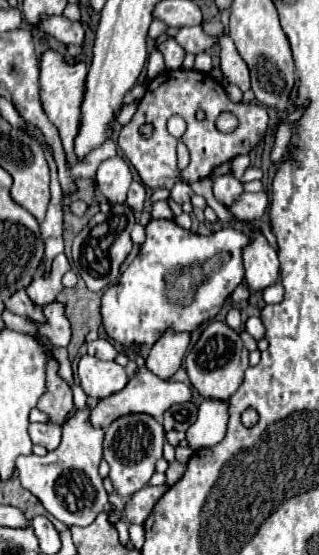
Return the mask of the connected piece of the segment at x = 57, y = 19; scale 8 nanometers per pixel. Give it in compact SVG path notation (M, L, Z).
M50 16L42 18L42 32L56 38L62 44L82 44L84 42L84 30L80 22L72 22L64 16Z

